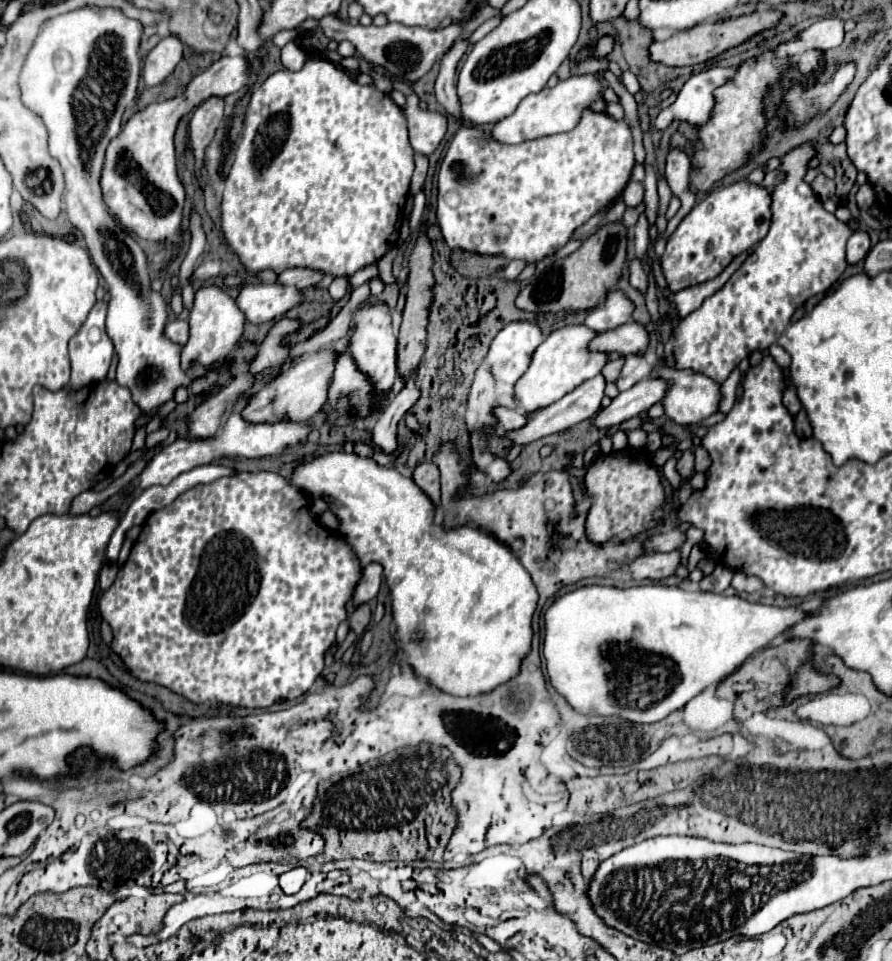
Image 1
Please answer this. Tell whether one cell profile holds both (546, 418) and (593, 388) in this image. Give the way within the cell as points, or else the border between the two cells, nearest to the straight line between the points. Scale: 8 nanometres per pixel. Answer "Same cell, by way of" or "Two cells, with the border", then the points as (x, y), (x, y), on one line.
Same cell, by way of (566, 402)

